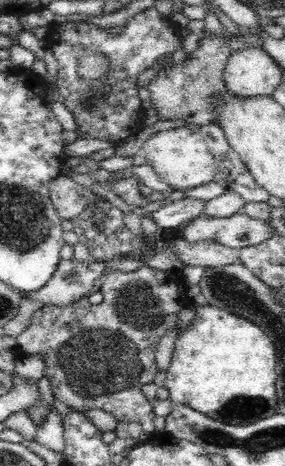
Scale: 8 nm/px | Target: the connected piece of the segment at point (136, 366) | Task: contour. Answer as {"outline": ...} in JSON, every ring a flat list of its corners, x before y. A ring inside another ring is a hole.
{"outline":[[141,267,136,271,129,273,121,273,119,271,112,271,111,273,106,273,100,279,95,281,95,285,88,292,88,295,84,295,82,298,75,300,74,302,68,303,63,307,55,306,41,306,37,309,31,316,31,323,23,331,17,335,17,347,23,355,43,355,43,361,45,364,44,376,49,378,51,389,53,390,54,397,59,399,61,403,65,403,67,407,71,410,91,410,91,409,103,409,107,413,111,413,117,421,127,421,127,423,137,422,141,423,144,433,155,433,154,415,151,404,146,398,145,394,141,393,141,387,147,385,147,383,153,382,156,372,158,371,155,361,155,353,157,351,157,343,159,339,171,330,175,325,175,320,177,319,177,314,182,308,193,306,187,292,189,289,182,285,182,281,177,278,177,273,171,273,170,271,158,271,152,269,151,267],[92,293,102,293,103,300,99,304,91,304,89,302,88,296]]}

